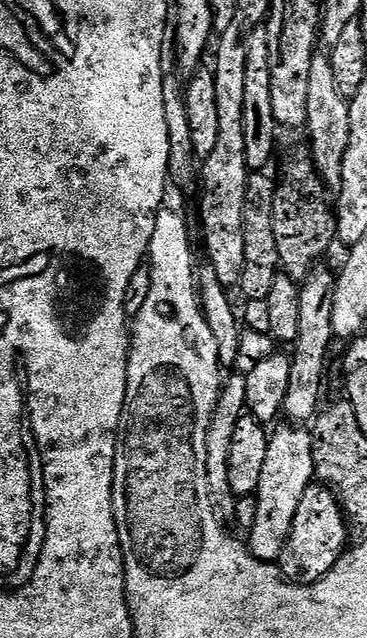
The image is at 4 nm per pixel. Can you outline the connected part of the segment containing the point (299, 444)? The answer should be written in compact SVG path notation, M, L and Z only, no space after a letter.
M295 425L287 426L291 427L281 428L276 435L274 432L267 440L265 465L261 468L261 485L254 500L255 520L251 523L249 550L251 554L264 561L278 560L293 529L293 517L297 517L297 505L301 505L305 489L311 486L316 478L315 440L312 432Z

